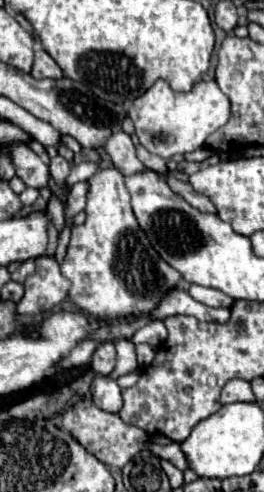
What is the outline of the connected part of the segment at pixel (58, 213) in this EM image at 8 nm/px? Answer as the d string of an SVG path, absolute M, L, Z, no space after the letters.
M52 193L52 197L48 199L48 217L54 221L54 227L58 231L58 235L62 233L64 229L64 209L62 209L62 203L60 199Z

